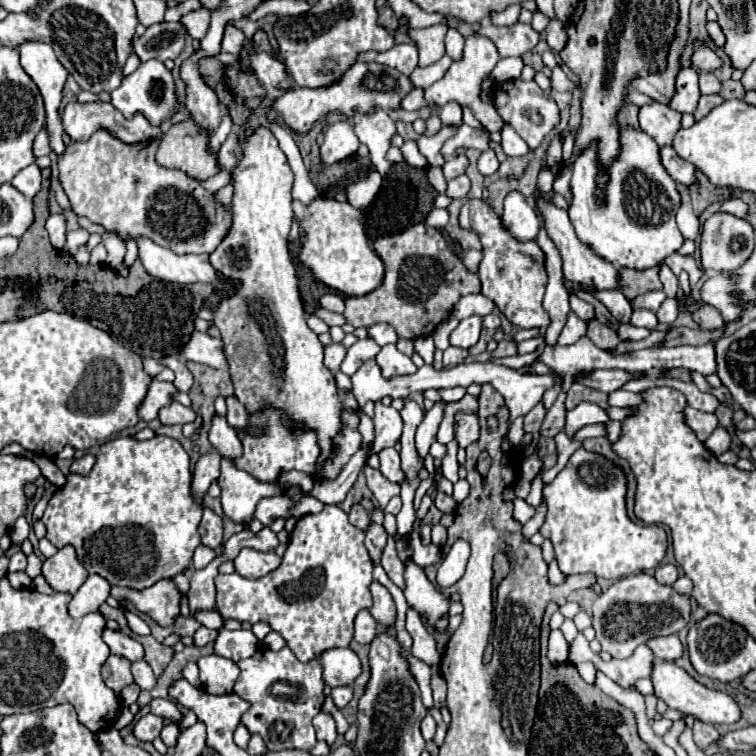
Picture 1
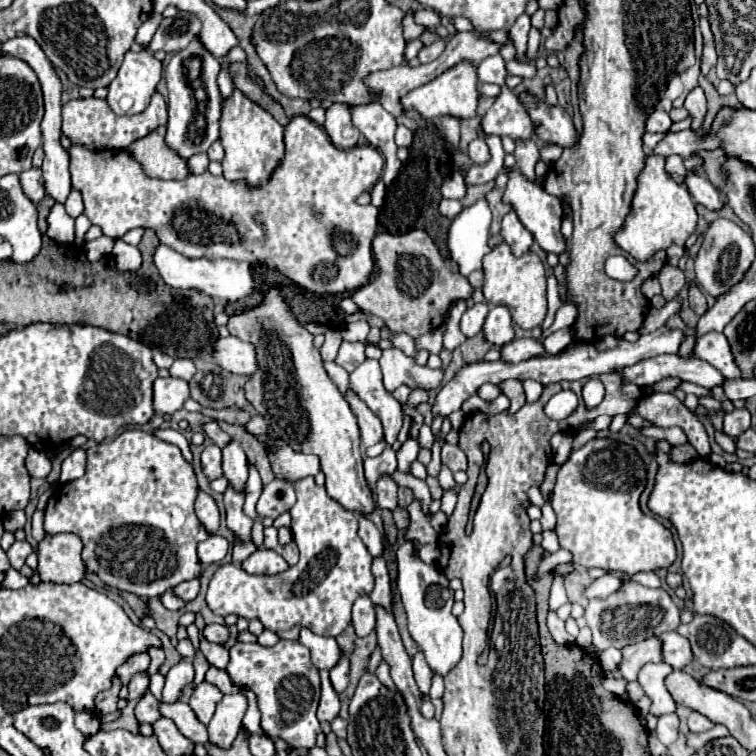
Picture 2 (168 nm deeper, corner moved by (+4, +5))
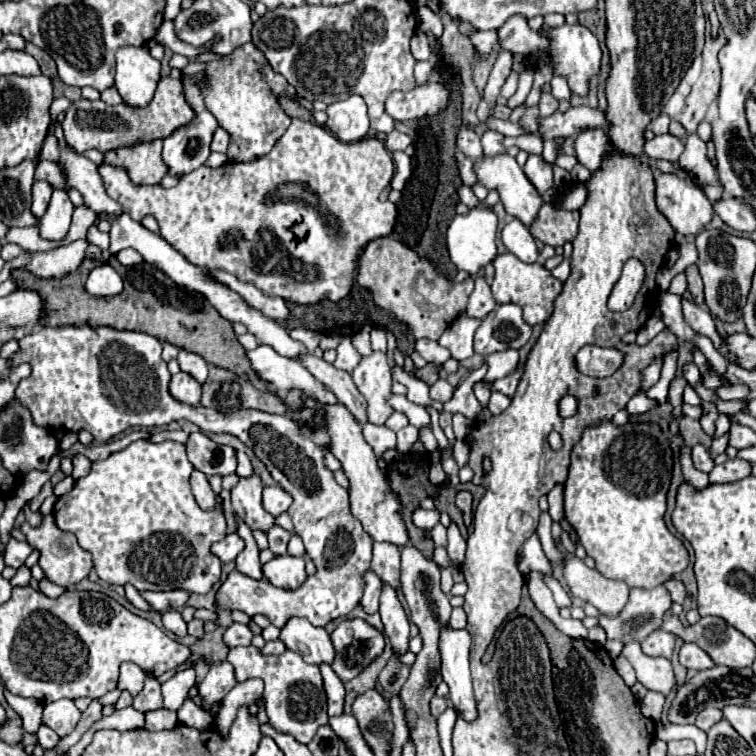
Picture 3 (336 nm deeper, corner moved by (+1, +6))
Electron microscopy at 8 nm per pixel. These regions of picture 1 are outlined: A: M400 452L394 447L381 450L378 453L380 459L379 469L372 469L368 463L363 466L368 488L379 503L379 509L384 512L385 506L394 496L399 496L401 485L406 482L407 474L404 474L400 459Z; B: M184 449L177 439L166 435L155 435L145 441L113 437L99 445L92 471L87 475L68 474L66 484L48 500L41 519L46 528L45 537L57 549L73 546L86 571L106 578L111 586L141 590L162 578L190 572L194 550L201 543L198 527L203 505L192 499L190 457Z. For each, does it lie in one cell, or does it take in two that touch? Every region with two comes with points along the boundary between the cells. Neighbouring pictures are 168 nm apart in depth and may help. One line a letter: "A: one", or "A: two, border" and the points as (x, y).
A: two, border (379, 469), (393, 484), (400, 485)
B: one

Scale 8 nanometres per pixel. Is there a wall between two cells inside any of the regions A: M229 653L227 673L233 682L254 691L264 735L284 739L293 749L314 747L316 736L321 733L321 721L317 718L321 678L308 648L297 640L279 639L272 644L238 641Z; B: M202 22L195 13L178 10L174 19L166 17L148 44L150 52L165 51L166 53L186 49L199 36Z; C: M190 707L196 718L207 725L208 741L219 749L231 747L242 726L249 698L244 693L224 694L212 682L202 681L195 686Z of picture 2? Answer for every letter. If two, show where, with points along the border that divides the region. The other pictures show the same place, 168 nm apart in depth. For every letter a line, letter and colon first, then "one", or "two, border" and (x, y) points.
A: one
B: one
C: two, border (225, 695), (215, 706), (208, 726)

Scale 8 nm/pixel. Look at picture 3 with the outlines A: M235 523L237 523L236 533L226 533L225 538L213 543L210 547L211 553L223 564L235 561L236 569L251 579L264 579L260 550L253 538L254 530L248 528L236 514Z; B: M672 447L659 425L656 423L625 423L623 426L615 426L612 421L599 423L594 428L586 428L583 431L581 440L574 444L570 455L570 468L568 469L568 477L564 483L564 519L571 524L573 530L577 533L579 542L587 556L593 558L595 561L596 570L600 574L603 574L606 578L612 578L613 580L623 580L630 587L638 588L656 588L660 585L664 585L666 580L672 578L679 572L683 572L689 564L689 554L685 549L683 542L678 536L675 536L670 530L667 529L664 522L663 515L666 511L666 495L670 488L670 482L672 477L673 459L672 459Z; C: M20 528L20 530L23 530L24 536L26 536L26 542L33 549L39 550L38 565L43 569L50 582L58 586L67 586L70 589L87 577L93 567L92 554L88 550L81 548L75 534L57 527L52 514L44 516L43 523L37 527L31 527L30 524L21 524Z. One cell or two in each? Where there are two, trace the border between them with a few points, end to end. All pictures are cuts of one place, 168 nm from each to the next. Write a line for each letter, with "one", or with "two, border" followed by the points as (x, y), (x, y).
A: two, border (236, 532), (244, 545), (234, 560)
B: one
C: one

